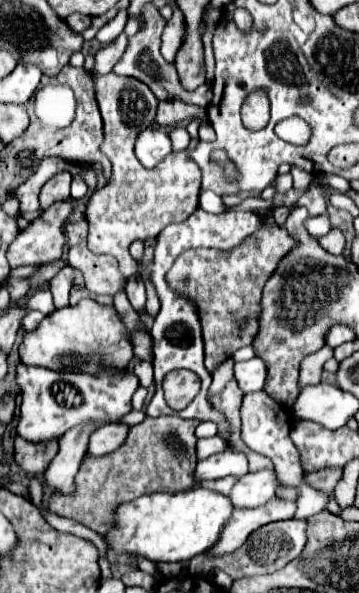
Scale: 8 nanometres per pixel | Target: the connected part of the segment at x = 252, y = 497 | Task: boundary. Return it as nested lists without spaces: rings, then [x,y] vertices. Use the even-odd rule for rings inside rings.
[[[274,471],[248,473],[236,481],[228,497],[234,509],[252,509],[272,499],[276,487],[278,487],[278,479]]]

